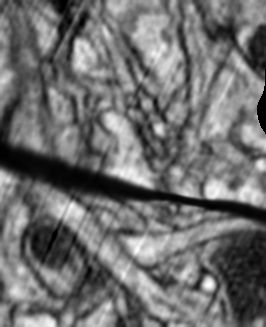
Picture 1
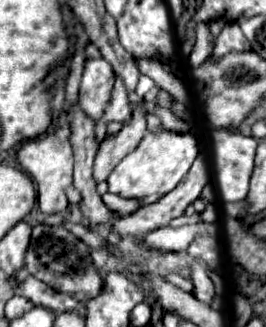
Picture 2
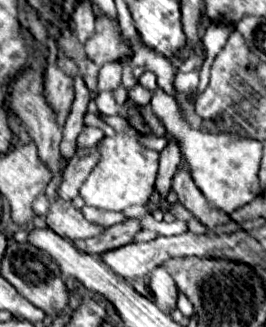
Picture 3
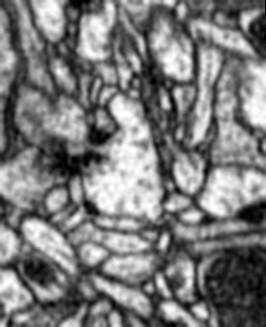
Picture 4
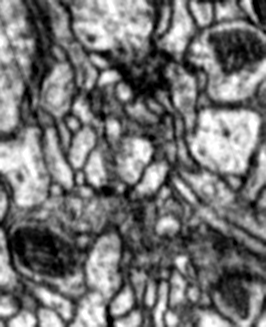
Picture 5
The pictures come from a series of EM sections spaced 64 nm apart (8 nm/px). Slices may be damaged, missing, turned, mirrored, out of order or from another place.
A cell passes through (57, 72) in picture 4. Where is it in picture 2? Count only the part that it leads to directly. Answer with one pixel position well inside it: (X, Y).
(100, 77)

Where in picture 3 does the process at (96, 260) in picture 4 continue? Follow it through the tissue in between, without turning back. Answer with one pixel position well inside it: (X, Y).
(121, 234)

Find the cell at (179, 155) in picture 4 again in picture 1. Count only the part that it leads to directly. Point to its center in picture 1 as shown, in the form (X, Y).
(189, 191)

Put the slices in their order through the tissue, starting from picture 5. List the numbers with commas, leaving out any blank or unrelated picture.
5, 2, 3, 1, 4

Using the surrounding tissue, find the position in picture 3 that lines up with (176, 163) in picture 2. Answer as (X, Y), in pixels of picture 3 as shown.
(138, 177)

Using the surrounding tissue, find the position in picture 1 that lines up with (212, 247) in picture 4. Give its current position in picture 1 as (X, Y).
(218, 229)

